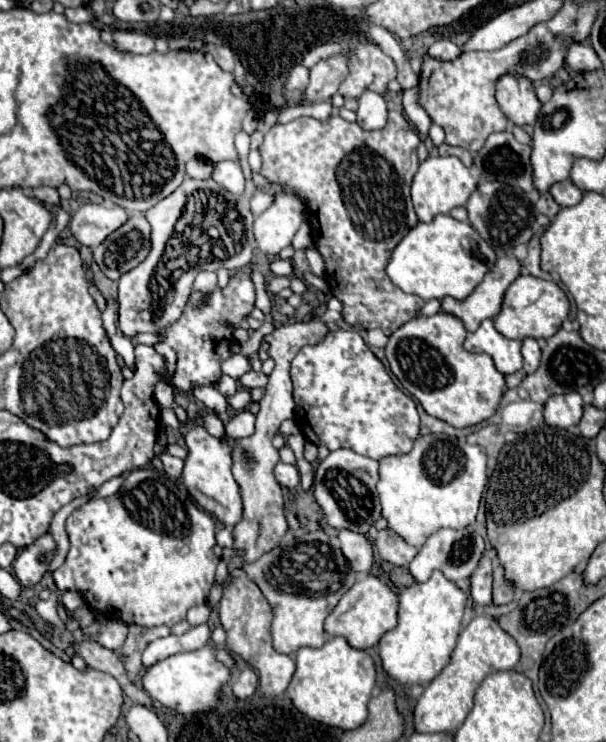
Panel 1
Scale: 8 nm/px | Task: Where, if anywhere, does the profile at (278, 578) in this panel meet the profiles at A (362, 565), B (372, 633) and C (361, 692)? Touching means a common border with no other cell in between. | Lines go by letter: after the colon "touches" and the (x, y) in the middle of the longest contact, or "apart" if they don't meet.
A: touches (346, 558)
B: touches (336, 605)
C: touches (311, 646)

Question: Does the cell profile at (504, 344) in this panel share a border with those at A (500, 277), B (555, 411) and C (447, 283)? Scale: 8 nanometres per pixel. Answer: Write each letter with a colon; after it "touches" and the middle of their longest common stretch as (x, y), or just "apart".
A: touches (480, 324)
B: apart
C: apart

